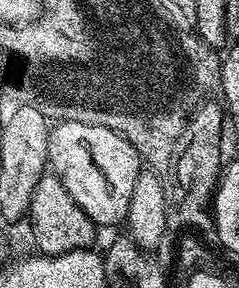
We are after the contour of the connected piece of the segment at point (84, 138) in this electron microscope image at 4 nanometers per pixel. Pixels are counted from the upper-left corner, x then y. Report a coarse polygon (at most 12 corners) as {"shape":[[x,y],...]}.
{"shape":[[78,118],[51,127],[48,164],[95,226],[125,221],[144,161]]}

